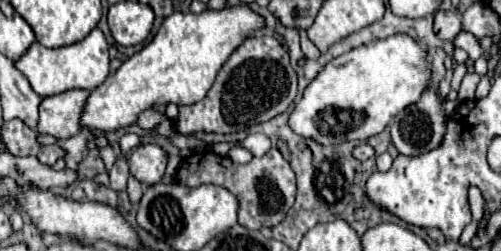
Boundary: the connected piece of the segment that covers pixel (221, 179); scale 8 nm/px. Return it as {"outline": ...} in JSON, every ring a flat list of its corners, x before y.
{"outline":[[272,147,264,157,254,157,246,165,236,165,230,159,216,155,214,151,192,153,180,163,176,181,186,187,212,183,228,189,238,199,238,223,252,231,280,225,296,201,296,175,276,147]]}

